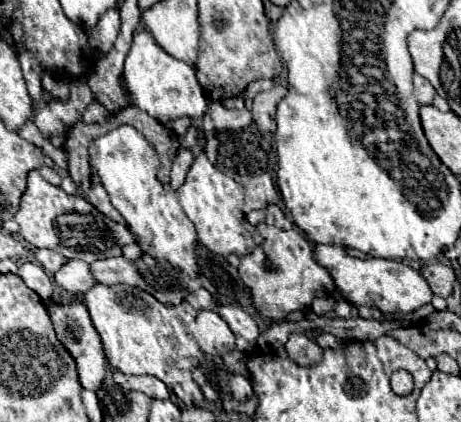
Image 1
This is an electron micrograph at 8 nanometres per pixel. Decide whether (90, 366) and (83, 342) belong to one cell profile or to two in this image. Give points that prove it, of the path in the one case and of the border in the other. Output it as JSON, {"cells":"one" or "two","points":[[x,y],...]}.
{"cells":"one","points":[[91,365]]}

